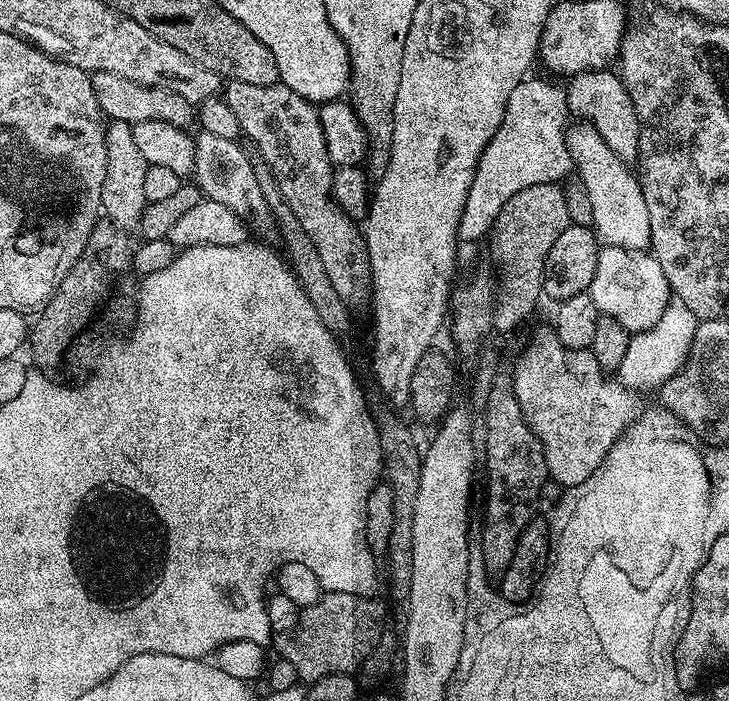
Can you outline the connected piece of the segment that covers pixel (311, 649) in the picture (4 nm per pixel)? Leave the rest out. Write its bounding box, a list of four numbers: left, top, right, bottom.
[274,592,386,682]

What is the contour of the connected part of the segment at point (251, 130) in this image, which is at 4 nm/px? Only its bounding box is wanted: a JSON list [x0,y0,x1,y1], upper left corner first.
[222,80,372,310]

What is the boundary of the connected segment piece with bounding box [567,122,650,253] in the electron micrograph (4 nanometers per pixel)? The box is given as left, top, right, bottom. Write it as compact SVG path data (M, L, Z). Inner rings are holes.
M576 122L567 129L569 154L572 155L575 175L584 183L590 194L590 203L594 209L592 228L607 247L621 248L631 252L643 253L650 245L650 214L646 210L646 198L640 189L637 177L627 169L625 161L616 156L614 150L603 141L598 130L587 122Z

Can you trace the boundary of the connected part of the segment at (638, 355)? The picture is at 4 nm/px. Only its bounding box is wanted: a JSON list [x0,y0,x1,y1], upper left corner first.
[618,299,697,390]

